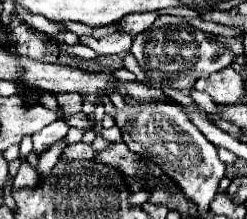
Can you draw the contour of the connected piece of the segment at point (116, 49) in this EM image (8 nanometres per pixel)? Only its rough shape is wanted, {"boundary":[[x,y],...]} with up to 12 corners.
{"boundary":[[129,34],[105,38],[79,36],[79,44],[89,46],[97,56],[123,54],[131,48]]}

